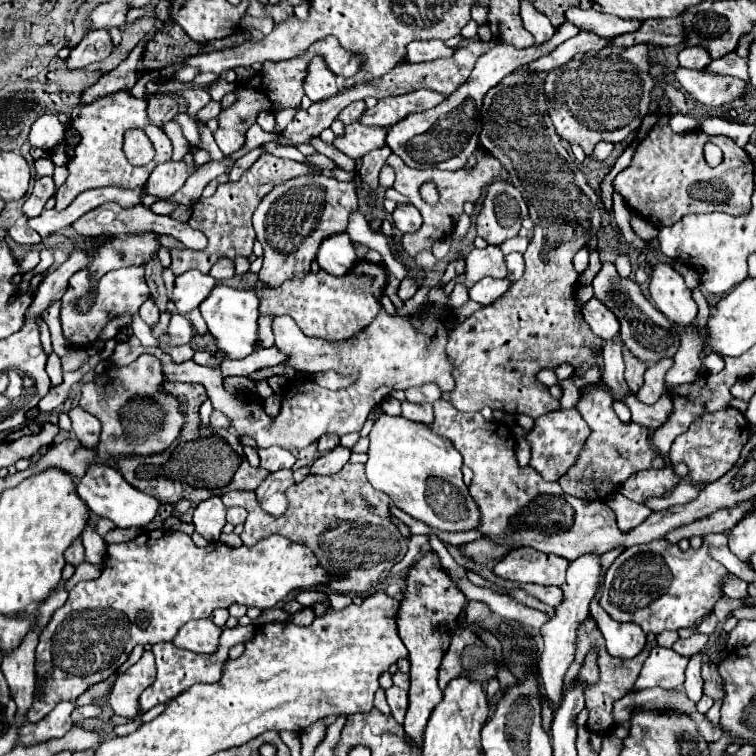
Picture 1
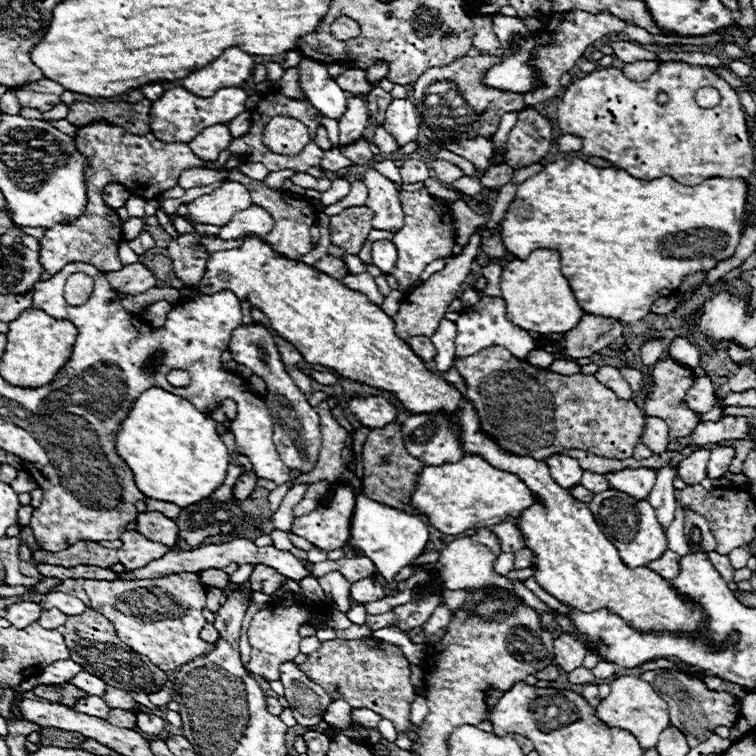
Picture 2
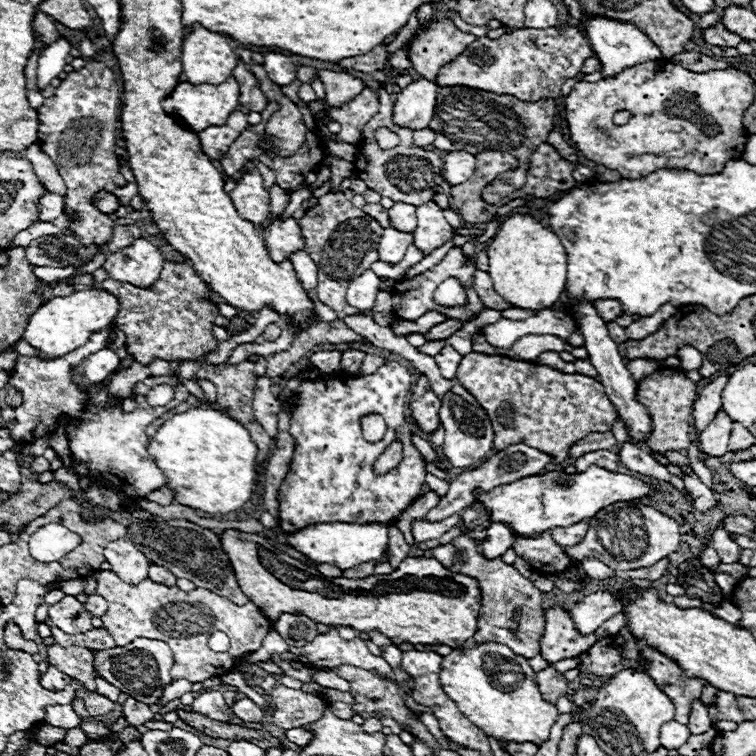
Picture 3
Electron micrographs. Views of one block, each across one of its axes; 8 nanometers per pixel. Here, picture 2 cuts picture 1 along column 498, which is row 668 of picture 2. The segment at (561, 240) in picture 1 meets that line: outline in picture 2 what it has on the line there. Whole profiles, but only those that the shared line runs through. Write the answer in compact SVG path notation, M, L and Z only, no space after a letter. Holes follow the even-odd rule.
M84 612L76 618L68 618L66 624L58 630L60 634L64 634L66 646L70 650L70 660L78 662L84 670L88 670L88 674L96 674L100 680L122 688L124 692L152 694L168 684L168 674L152 664L148 658L132 652L126 644L122 644L114 632L114 626L102 614ZM372 638L364 640L326 640L320 650L308 654L298 668L320 682L334 700L346 700L352 708L368 708L390 720L398 732L410 730L410 704L416 698L416 688L410 684L410 664L398 646L388 644L388 650Z

